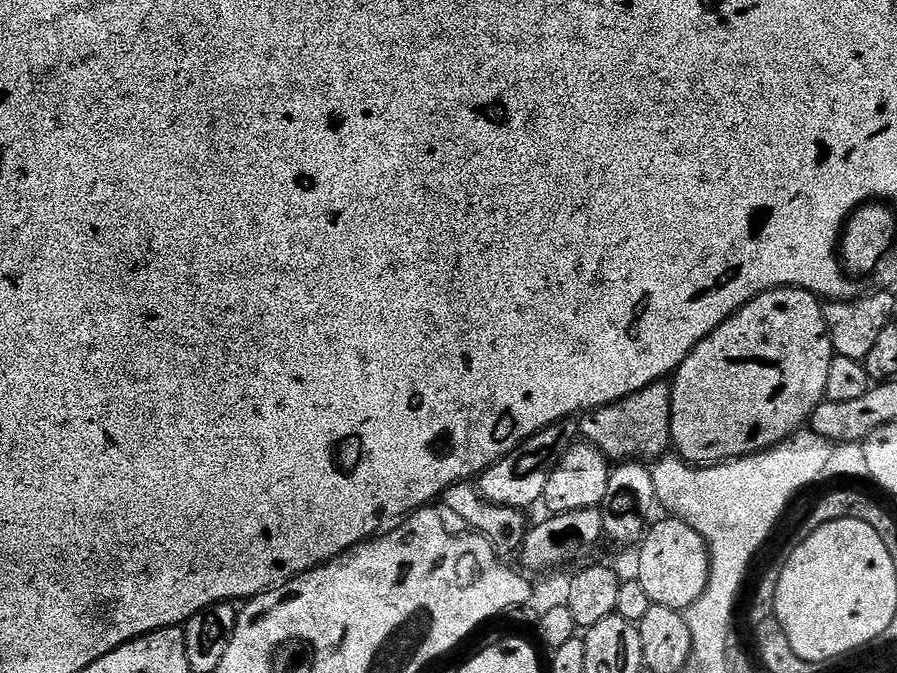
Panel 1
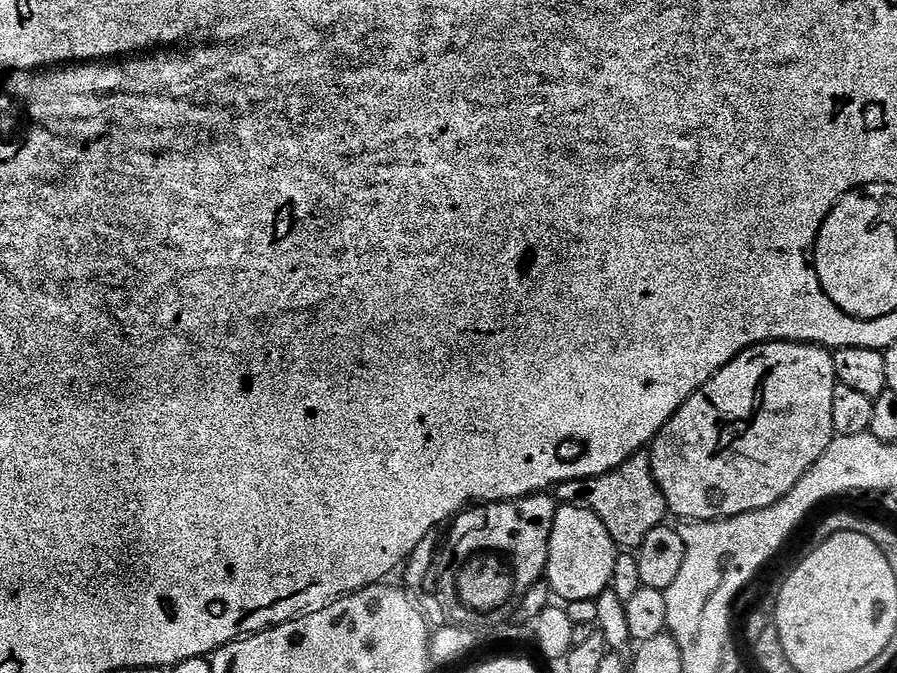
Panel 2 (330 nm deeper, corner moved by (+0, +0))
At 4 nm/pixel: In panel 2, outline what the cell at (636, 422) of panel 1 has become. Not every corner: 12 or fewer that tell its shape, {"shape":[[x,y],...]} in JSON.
{"shape":[[636,452],[557,501],[583,502],[624,550],[665,523],[652,458]]}

